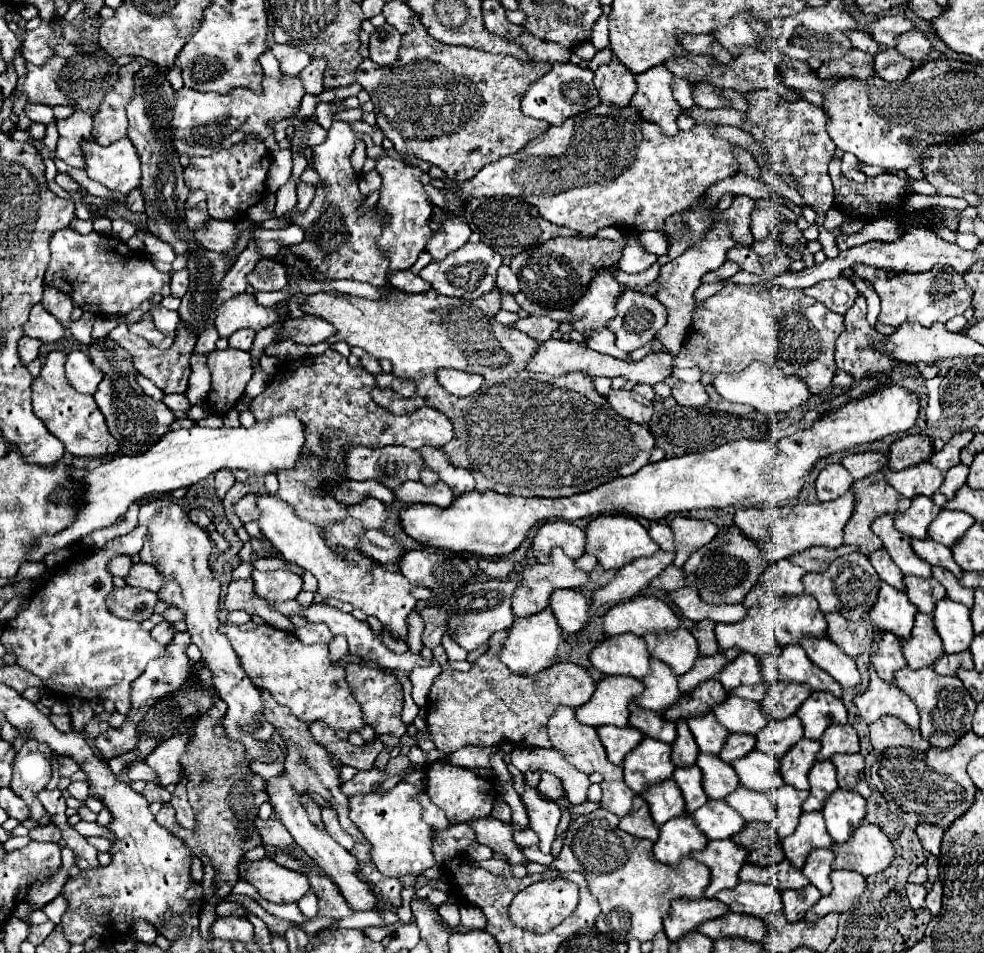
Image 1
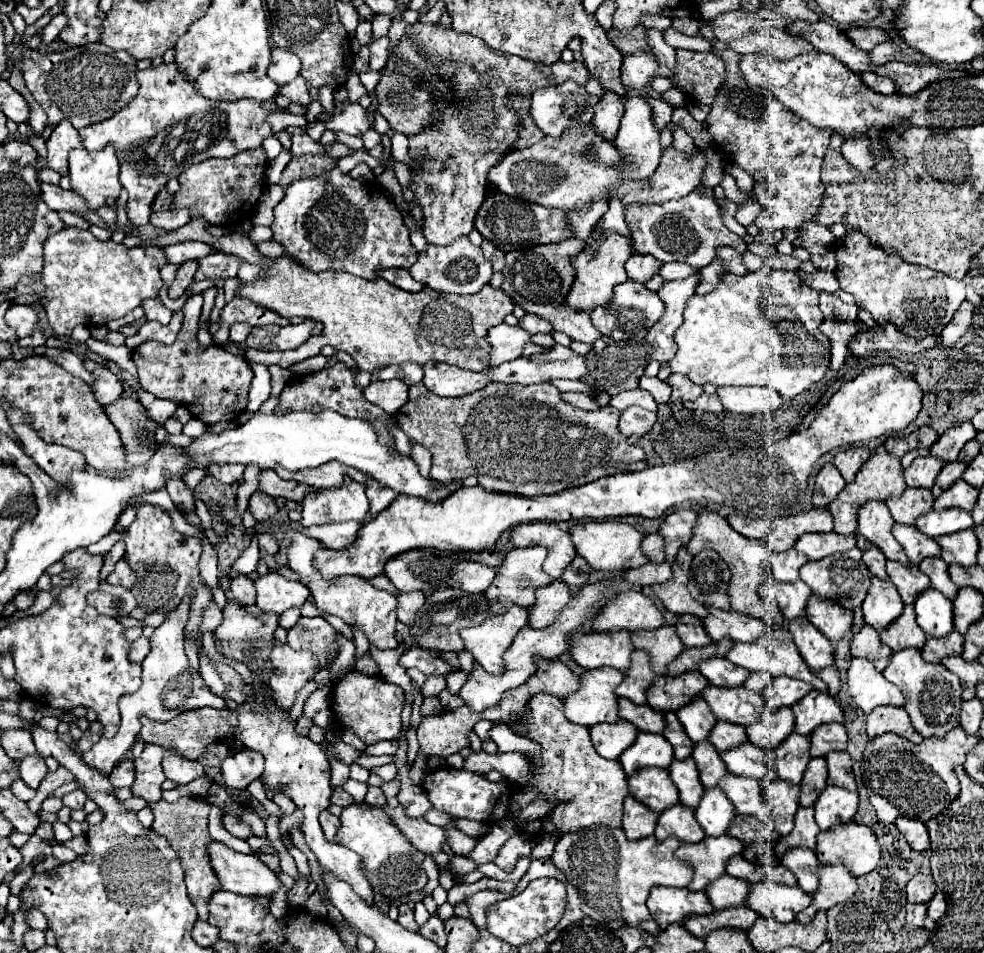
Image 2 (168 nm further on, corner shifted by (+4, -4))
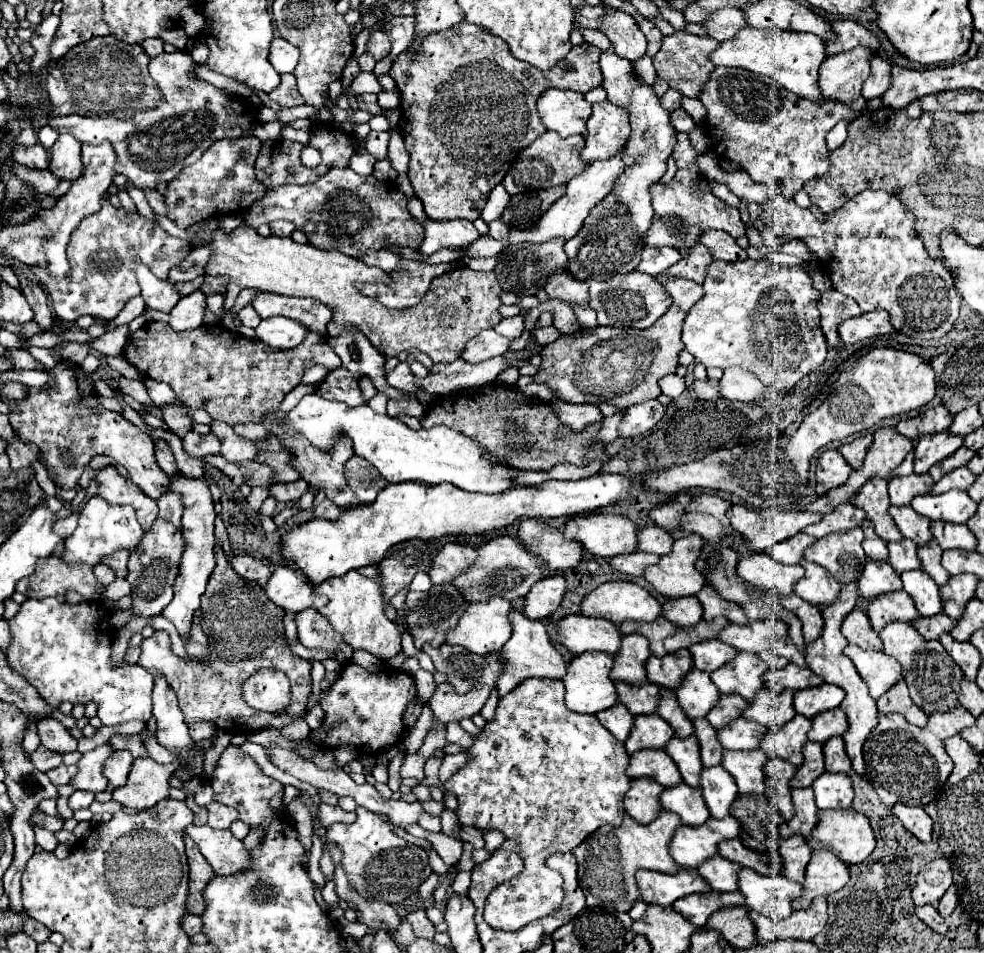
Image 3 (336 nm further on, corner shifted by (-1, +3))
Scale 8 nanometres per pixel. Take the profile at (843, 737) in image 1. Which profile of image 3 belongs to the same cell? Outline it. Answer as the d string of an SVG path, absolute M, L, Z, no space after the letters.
M841 707L829 709L829 711L823 711L817 717L813 717L813 727L809 731L809 741L825 743L827 739L831 739L835 735L843 735L845 729L847 729L847 717L845 717L843 709Z

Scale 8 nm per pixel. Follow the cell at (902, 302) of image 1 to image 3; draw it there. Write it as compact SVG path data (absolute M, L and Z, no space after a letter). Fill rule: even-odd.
M863 191L835 213L827 213L825 219L817 219L809 209L801 209L779 194L769 198L763 212L771 206L773 216L761 232L766 246L770 237L801 239L819 257L819 267L825 259L829 279L839 293L853 297L863 311L885 309L891 325L909 337L939 339L951 331L943 331L941 321L959 317L961 297L953 287L953 277L941 261L929 257L913 229L913 215L897 197L885 191ZM933 321L937 321L937 329L933 329Z

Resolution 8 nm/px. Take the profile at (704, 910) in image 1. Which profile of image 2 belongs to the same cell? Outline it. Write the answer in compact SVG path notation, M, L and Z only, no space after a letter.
M658 886L650 892L646 904L660 930L666 930L670 924L682 924L688 916L704 916L714 912L714 906L704 892L688 892L688 888Z

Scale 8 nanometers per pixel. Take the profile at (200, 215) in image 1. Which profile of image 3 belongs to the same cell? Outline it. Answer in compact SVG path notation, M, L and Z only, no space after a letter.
M149 189L149 191L145 191L145 197L147 197L147 201L149 201L149 205L151 205L151 209L155 213L159 213L159 215L165 215L167 213L165 211L165 199L163 199L163 195L159 191Z

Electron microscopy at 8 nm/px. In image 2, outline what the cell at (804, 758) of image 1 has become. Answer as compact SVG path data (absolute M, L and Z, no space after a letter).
M792 732L776 750L774 750L774 764L776 772L782 780L792 784L800 784L802 774L810 762L810 738Z

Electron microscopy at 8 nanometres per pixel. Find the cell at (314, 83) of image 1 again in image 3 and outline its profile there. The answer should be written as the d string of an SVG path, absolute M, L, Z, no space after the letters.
M291 73L281 75L279 87L269 93L269 99L275 101L275 103L279 103L281 107L297 107L297 105L303 103L303 97L297 93L295 77Z

